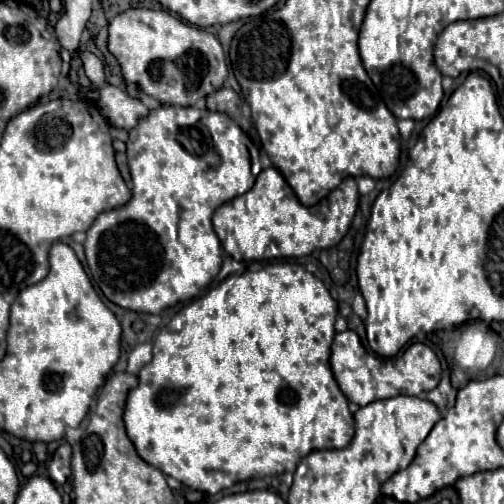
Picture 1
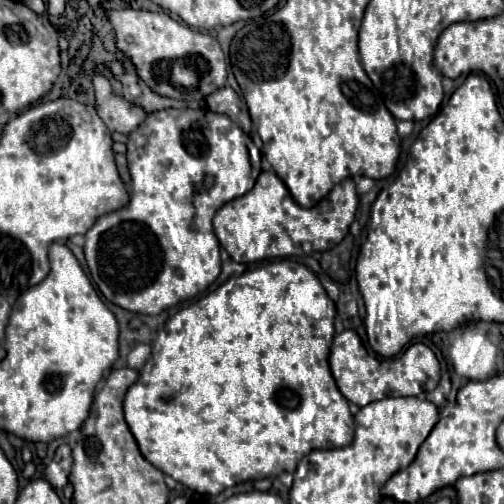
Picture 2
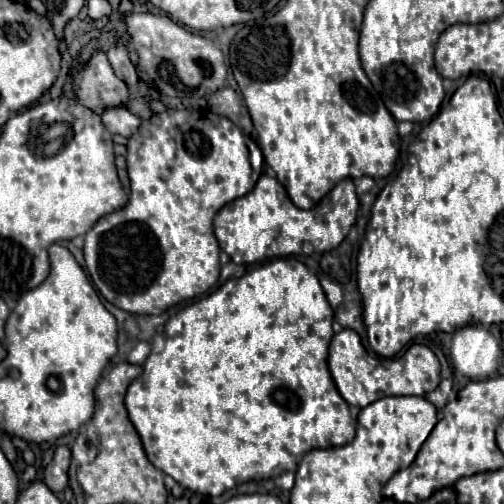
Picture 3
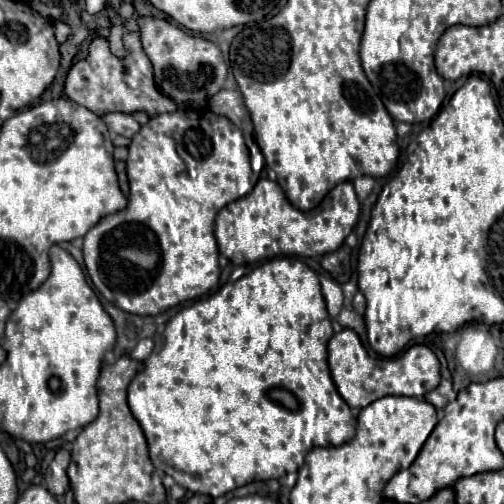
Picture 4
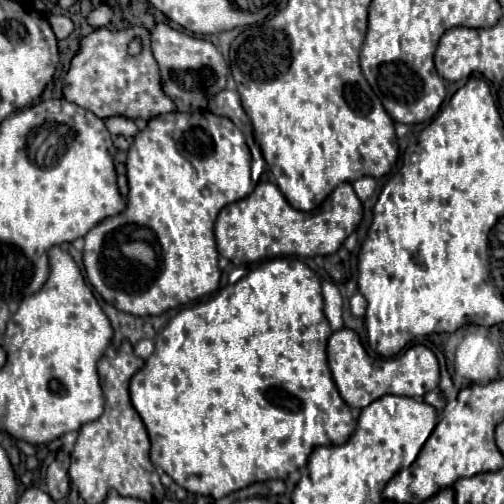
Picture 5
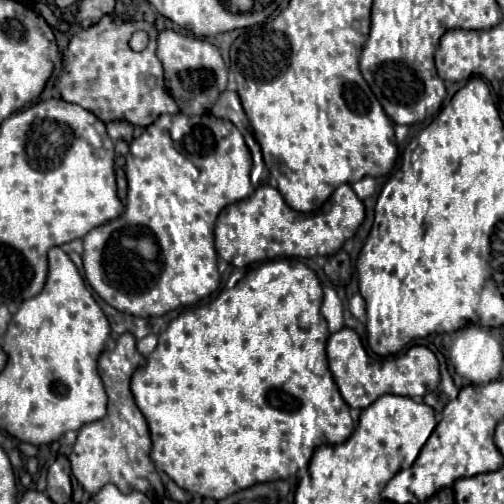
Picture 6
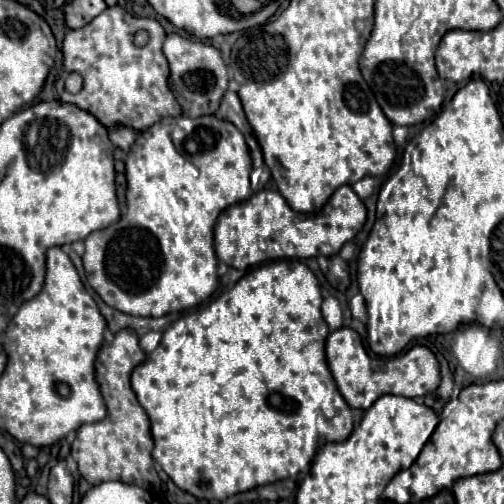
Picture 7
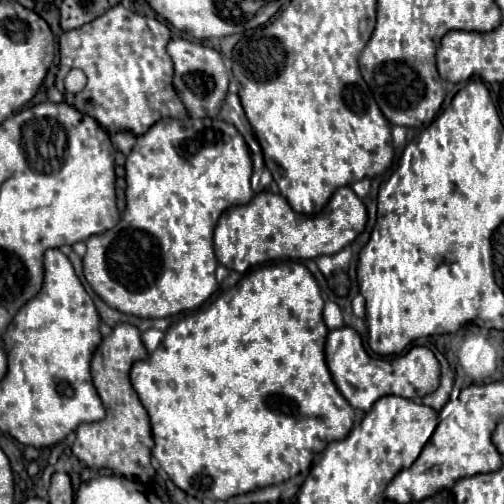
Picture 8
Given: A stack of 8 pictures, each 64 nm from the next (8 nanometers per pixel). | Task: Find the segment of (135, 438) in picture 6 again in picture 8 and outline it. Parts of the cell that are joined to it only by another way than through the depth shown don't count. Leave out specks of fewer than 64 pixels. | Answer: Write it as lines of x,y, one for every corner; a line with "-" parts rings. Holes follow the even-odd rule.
118,324
112,332
100,342
92,358
92,380
102,398
106,418
98,422
84,423
76,430
76,440
71,451
78,460
90,468
112,468
116,474
126,478
136,478
148,482
154,472
150,468
150,448
154,446
148,414
134,392
128,372
132,364
140,358
146,358
148,352
142,344
140,330
132,324

